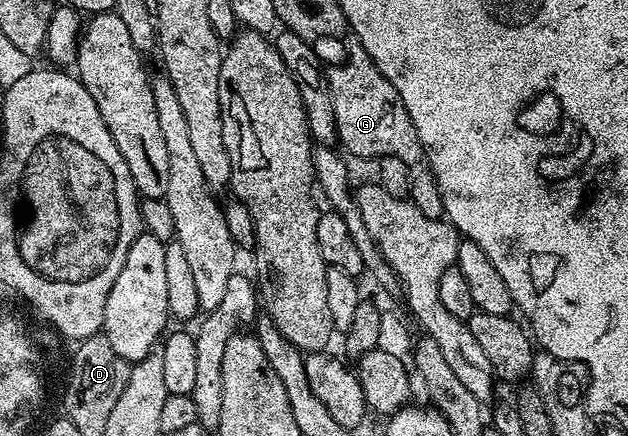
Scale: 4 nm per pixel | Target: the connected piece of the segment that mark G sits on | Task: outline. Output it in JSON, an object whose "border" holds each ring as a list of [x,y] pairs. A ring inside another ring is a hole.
{"border":[[[350,35],[345,41],[346,62],[328,73],[328,88],[336,115],[337,144],[343,145],[354,157],[395,157],[404,159],[406,165],[417,166],[417,161],[421,162],[424,157],[420,135],[416,135],[416,127],[396,87],[384,79],[380,67],[372,63],[358,37]]]}

